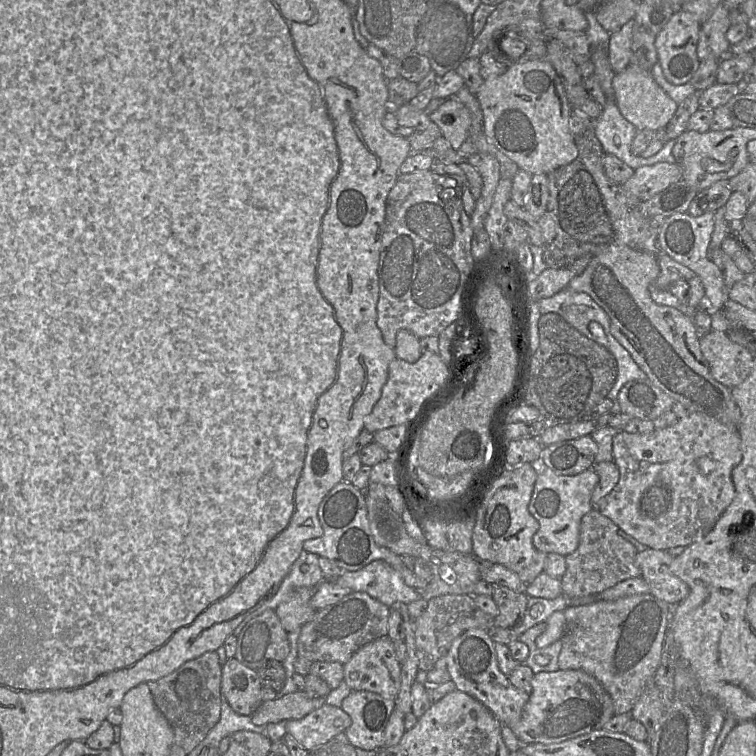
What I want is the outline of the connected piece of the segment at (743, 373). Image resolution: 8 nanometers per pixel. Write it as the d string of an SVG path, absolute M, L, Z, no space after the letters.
M713 330L700 334L699 342L710 372L718 382L732 389L748 377L754 357L747 348L731 341L726 333Z

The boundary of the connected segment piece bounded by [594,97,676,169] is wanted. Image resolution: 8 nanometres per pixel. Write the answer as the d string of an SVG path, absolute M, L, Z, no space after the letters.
M606 97L601 115L594 120L595 134L605 153L613 154L633 169L659 162L675 163L672 149L676 140L670 139L655 155L645 158L631 152L638 129L620 112L612 97Z

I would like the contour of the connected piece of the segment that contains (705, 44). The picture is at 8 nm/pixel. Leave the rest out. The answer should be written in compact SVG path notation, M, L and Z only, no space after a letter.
M722 2L711 17L701 24L697 46L700 61L708 57L722 59L729 54L731 44L726 38L726 33L730 26L729 13Z

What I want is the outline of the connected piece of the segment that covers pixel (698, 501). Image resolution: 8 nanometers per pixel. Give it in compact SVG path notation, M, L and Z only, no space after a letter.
M690 413L678 418L674 425L650 433L618 430L612 449L619 480L594 508L648 548L665 550L696 542L709 531L733 499L732 471L742 457L740 437L734 428L706 414Z

